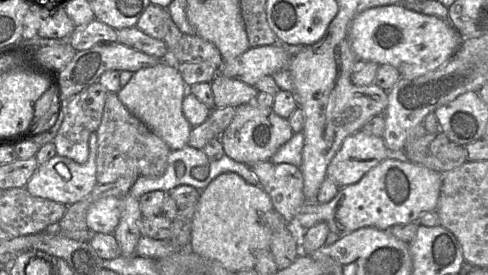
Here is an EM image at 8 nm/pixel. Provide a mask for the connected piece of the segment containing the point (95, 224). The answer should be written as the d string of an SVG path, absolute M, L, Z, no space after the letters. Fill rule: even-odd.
M109 196L97 201L86 216L88 229L93 233L112 234L119 224L122 198Z

